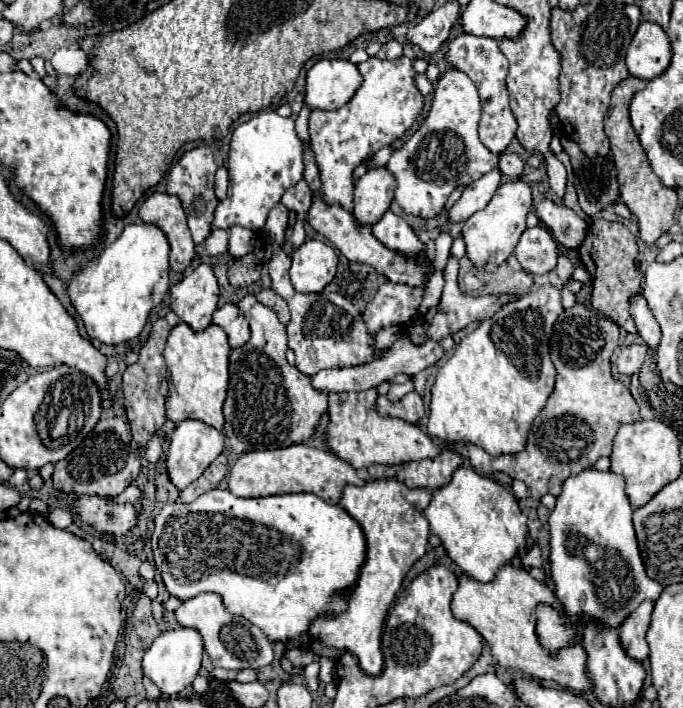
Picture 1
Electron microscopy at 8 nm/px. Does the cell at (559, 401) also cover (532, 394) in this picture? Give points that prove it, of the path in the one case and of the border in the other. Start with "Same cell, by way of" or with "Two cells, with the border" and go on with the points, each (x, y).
Two cells, with the border (525, 449), (535, 419), (545, 408), (555, 388), (556, 369), (550, 358), (550, 343)

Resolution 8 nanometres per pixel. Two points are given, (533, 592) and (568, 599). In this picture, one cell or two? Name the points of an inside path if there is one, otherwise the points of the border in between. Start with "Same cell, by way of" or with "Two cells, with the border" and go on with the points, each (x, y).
Two cells, with the border (554, 592), (558, 606), (539, 603), (536, 608), (537, 622), (535, 631), (537, 632), (539, 643), (548, 651)

